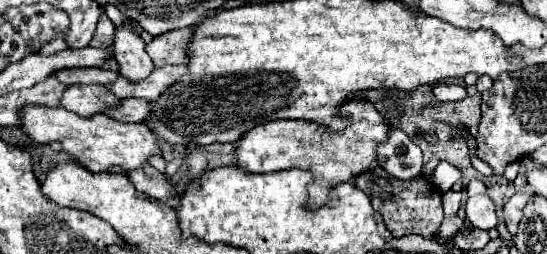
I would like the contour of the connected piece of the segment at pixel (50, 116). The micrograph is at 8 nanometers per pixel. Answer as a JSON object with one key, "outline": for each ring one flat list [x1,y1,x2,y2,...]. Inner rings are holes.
{"outline":[[23,106,21,108,21,122,19,128,35,142,39,144,51,144,61,142,63,150,73,154,87,170,91,172,105,172,113,166,121,166,123,172,135,170,153,154,161,156,161,150,157,146,157,136,145,126,145,124,125,124,117,122,105,114,93,114,89,118,83,118,79,114,67,112,65,108,49,108,49,106]]}

